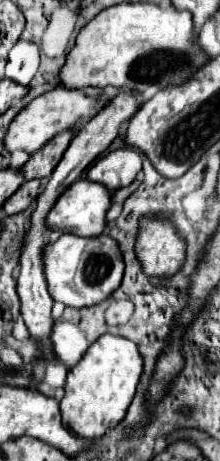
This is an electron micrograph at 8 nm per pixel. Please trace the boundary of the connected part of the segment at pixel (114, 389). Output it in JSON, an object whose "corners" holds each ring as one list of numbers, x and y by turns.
{"corners":[[101,335,85,357,67,373,65,397,61,399,63,423,85,439,103,437,113,425,121,423,139,385,143,373,143,357,137,343,121,335]]}

